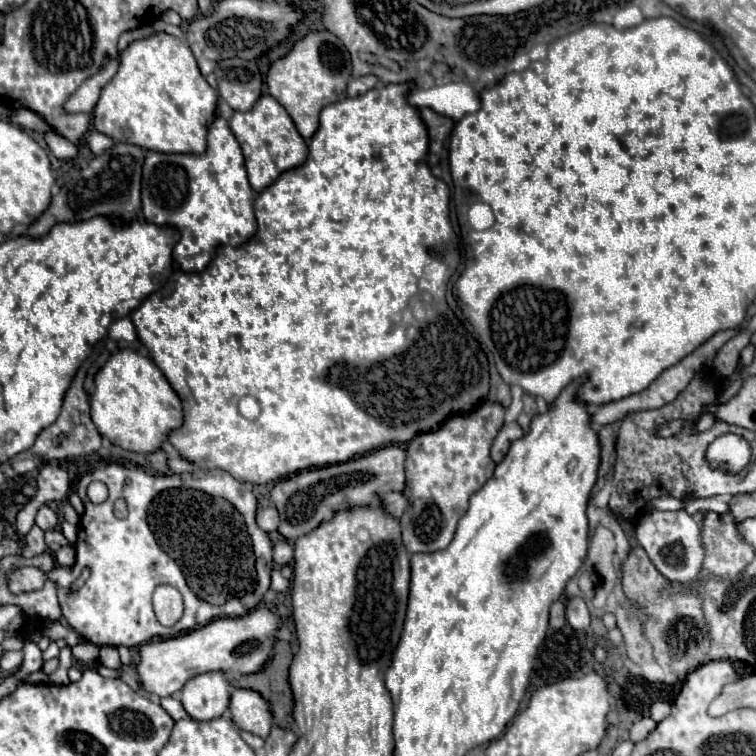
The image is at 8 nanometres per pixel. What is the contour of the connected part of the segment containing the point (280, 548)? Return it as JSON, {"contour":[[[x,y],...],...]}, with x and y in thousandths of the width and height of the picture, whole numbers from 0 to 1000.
{"contour":[[[370,716],[362,721],[362,745],[368,747],[381,747],[389,737],[389,726],[381,716]]]}

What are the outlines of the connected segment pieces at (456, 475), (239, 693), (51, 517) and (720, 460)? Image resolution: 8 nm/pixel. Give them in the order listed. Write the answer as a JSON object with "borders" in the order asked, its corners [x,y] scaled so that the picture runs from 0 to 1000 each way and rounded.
{"borders":[[[[640,530],[616,549],[595,552],[582,567],[550,575],[537,591],[537,647],[540,673],[529,684],[532,718],[540,731],[574,731],[590,726],[601,710],[603,692],[619,673],[619,660],[653,626],[648,591],[667,562],[667,538]]],[[[307,909],[304,917],[307,917],[304,943],[312,962],[352,978],[360,964],[357,930],[341,914],[333,914],[333,911]]],[[[56,668],[56,671],[50,673],[50,681],[48,681],[48,694],[50,694],[53,700],[58,700],[58,702],[71,700],[71,697],[77,694],[77,681],[74,681],[63,668]]],[[[960,573],[950,578],[937,591],[937,612],[942,618],[950,615],[955,623],[963,623],[963,626],[981,623],[992,612],[992,602],[995,597],[989,583],[971,573]]]]}

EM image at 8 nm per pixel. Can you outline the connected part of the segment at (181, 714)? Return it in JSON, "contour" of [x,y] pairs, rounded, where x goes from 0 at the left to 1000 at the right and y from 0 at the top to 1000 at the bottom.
{"contour":[[[217,922],[217,925],[212,925],[212,933],[217,935],[217,940],[220,940],[230,954],[249,948],[246,940],[243,940],[243,935],[241,935],[241,930],[238,930],[235,925],[230,925],[230,922]]]}

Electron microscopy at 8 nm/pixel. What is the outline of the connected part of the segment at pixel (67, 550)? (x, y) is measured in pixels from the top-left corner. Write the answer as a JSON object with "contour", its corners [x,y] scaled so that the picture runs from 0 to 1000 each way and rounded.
{"contour":[[[93,722],[82,724],[71,731],[71,737],[79,749],[95,749],[99,743],[99,726]]]}

